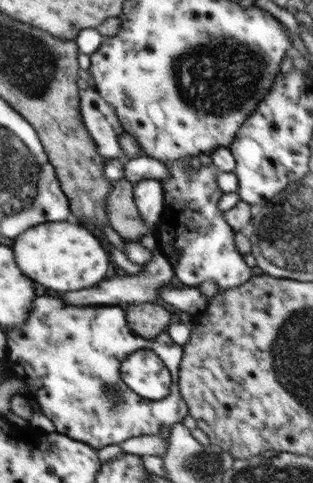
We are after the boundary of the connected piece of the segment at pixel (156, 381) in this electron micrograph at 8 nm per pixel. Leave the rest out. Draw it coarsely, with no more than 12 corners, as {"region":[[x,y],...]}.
{"region":[[150,349],[128,355],[121,379],[141,397],[159,401],[172,375]]}

